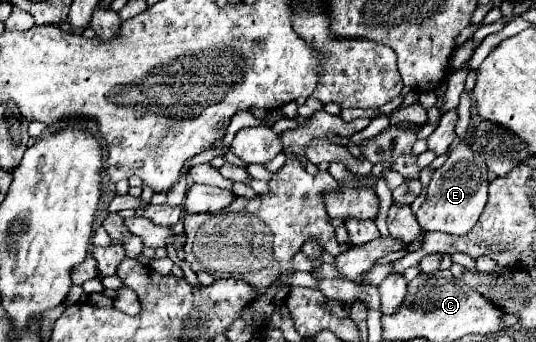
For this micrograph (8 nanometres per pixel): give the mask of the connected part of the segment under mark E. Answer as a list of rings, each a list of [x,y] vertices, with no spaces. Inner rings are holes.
[[[464,91],[460,105],[456,109],[456,113],[458,113],[456,135],[460,137],[460,143],[450,153],[446,163],[438,171],[432,173],[428,193],[426,193],[426,201],[416,211],[416,219],[424,231],[442,231],[442,233],[450,233],[450,235],[466,235],[478,223],[478,219],[482,215],[482,205],[486,205],[486,201],[488,201],[486,163],[462,139],[462,137],[466,137],[466,129],[470,125],[470,109],[472,109],[472,99]]]

